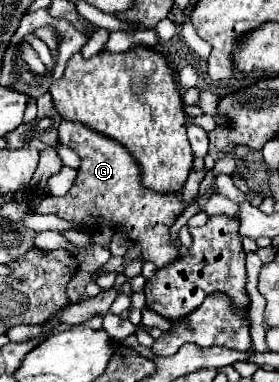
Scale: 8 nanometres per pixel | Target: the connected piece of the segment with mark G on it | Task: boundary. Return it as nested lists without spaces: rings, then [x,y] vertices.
[[[63,121],[59,127],[59,139],[81,157],[79,175],[65,197],[45,195],[37,207],[37,213],[53,213],[91,231],[109,225],[121,225],[123,229],[127,229],[129,239],[143,247],[141,257],[145,261],[151,261],[157,267],[175,261],[179,257],[179,249],[171,243],[169,229],[185,211],[181,193],[155,193],[153,189],[143,187],[141,167],[127,151],[127,147],[103,133],[85,127],[83,123]]]

